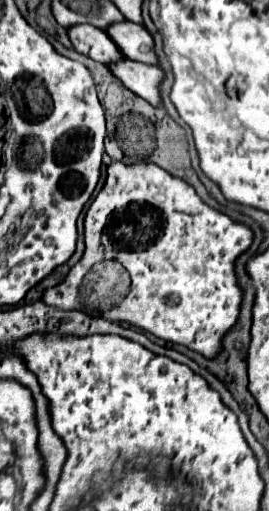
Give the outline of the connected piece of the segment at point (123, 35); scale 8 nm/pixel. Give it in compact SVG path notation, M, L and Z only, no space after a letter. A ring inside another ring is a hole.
M124 21L124 23L112 25L110 31L106 31L106 33L122 49L122 53L126 53L128 59L140 61L140 63L146 63L146 65L158 65L154 41L152 41L152 35L148 33L146 27Z

